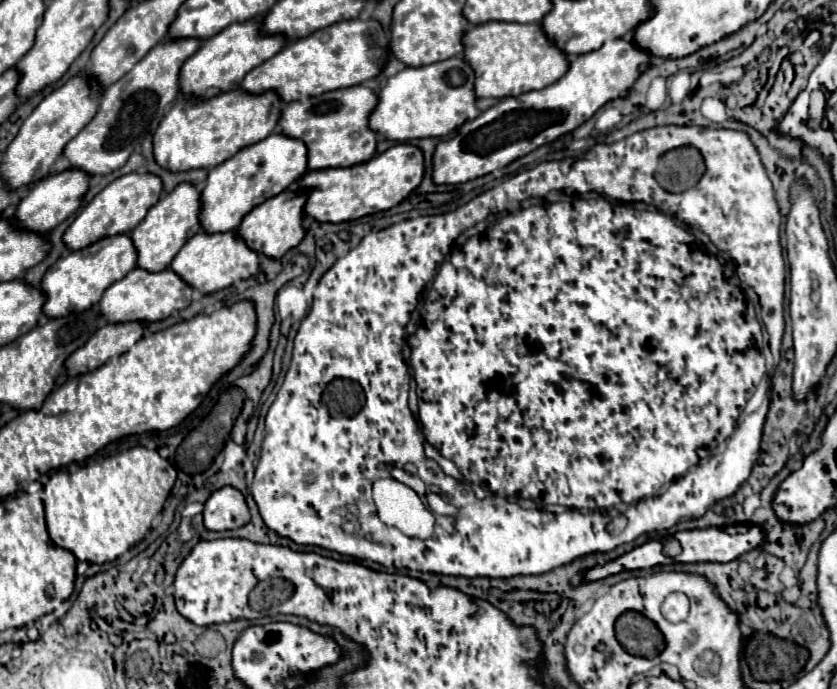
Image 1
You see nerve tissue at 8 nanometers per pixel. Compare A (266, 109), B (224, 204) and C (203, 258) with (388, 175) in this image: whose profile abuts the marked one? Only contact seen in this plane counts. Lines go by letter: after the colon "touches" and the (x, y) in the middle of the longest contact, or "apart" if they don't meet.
A: apart
B: touches (298, 178)
C: apart

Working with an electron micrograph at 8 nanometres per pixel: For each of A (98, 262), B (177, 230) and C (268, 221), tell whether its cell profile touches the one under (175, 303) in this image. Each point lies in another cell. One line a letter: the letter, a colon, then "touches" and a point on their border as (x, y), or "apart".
A: touches (114, 282)
B: touches (152, 271)
C: apart

